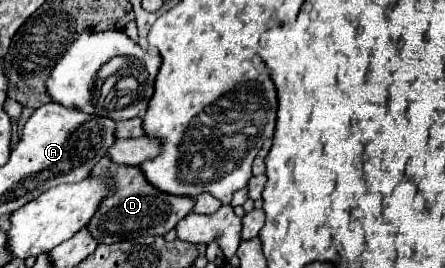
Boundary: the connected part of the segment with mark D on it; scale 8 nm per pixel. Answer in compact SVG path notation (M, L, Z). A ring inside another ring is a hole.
M110 158L98 160L92 174L94 178L104 178L106 182L112 180L110 196L106 196L96 214L86 224L88 232L94 236L98 244L116 244L122 240L132 240L138 236L164 236L170 232L194 206L194 198L188 196L166 196L156 188L146 184L142 170L138 166L118 166Z

